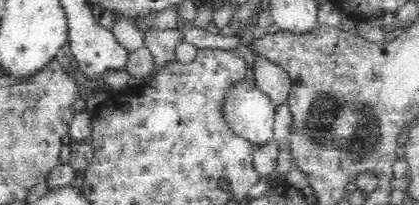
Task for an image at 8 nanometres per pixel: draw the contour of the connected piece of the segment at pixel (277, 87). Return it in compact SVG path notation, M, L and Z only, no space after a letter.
M253 52L253 78L259 90L269 94L275 104L288 100L292 82L287 71L267 55Z

